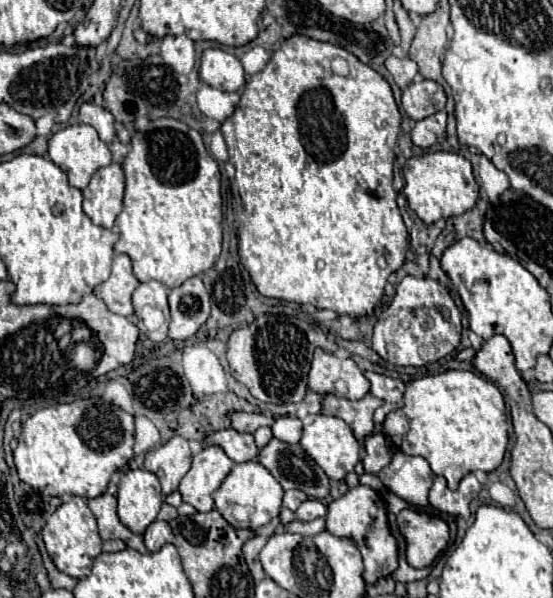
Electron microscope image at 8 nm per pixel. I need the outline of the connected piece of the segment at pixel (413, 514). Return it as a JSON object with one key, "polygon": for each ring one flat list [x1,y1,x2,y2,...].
{"polygon":[[414,509,398,513,398,525,408,541,408,563,412,567,428,567,446,547,450,537,448,525,440,517,418,513]]}

